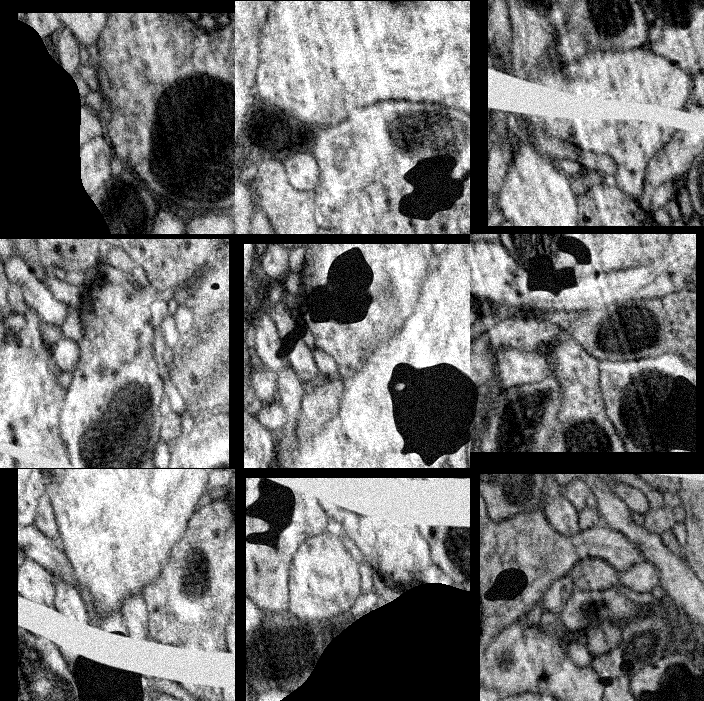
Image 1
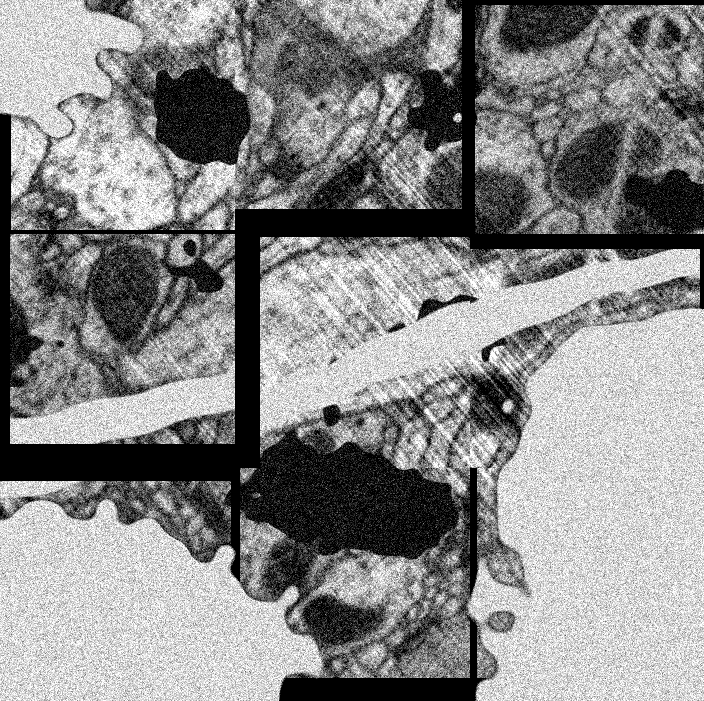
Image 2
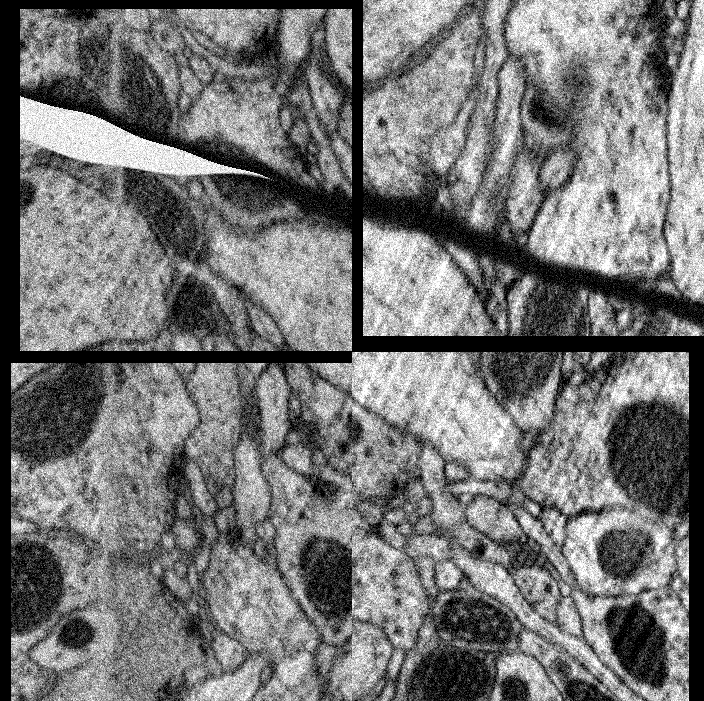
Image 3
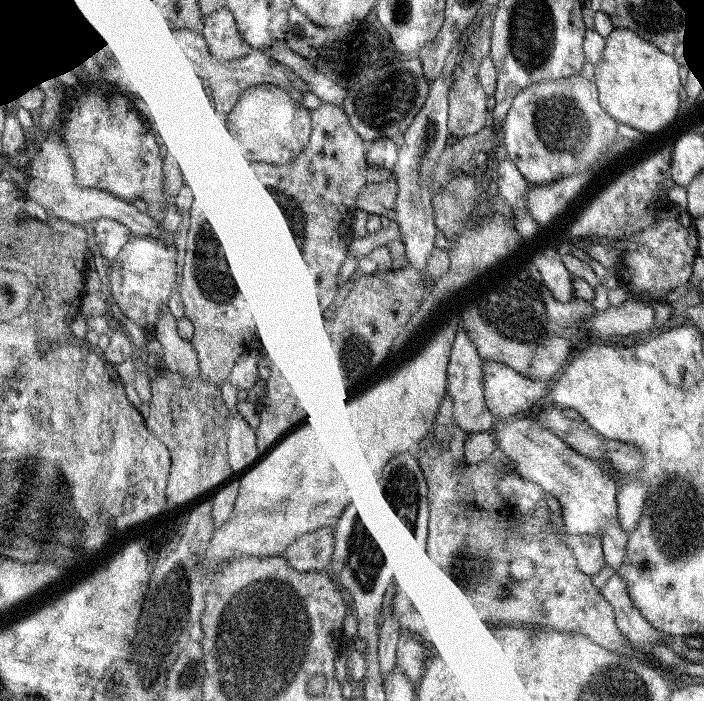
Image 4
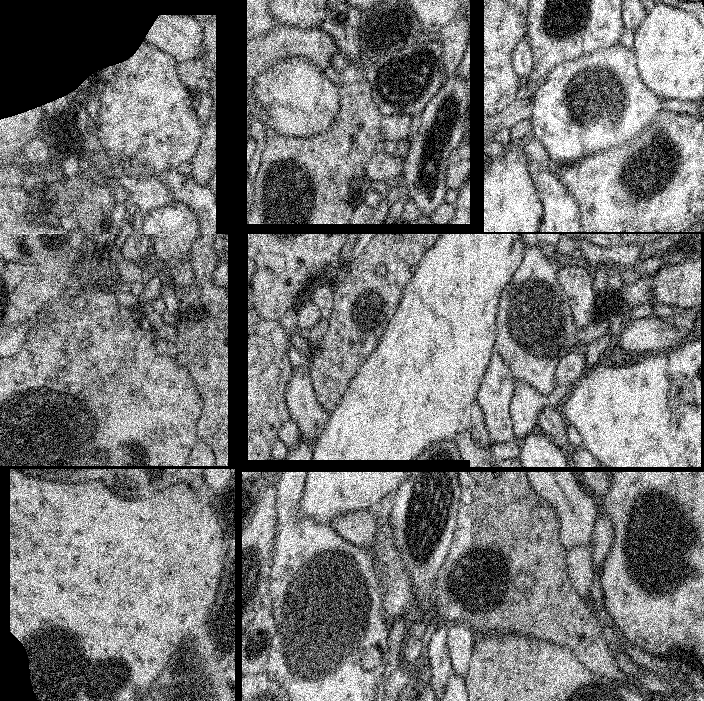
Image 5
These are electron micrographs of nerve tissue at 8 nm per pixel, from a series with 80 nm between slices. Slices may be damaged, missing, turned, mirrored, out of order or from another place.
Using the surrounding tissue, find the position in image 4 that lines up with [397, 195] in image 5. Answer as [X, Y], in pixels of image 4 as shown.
[388, 232]

